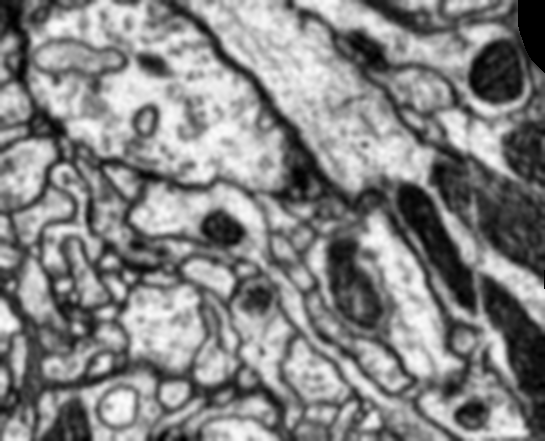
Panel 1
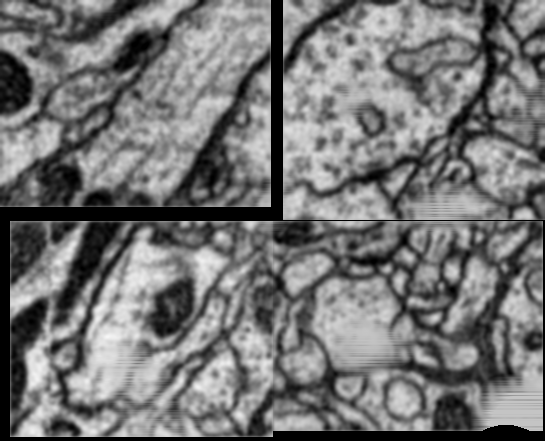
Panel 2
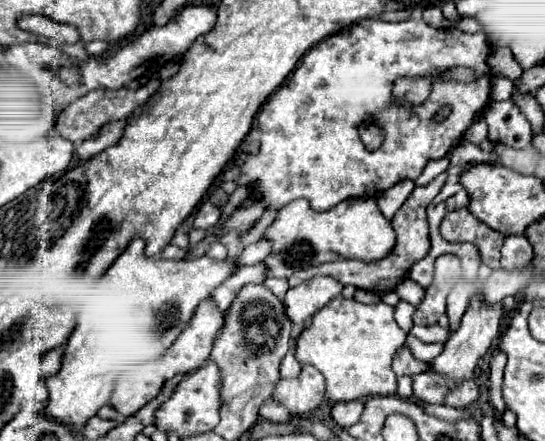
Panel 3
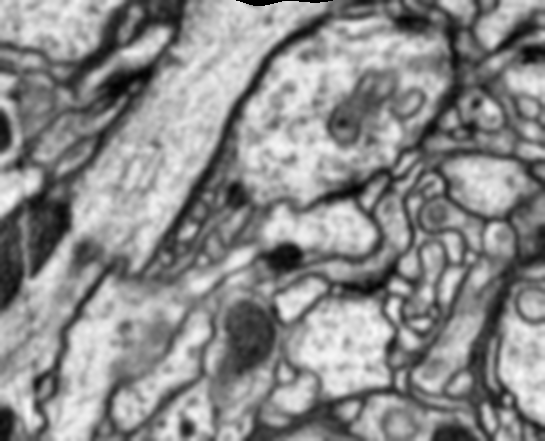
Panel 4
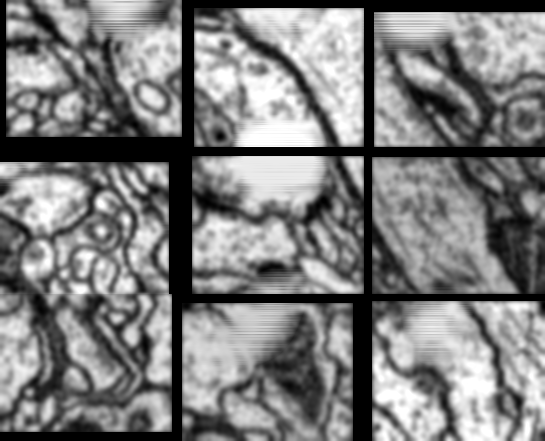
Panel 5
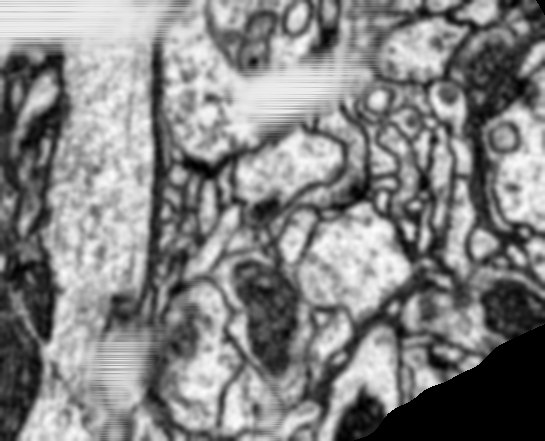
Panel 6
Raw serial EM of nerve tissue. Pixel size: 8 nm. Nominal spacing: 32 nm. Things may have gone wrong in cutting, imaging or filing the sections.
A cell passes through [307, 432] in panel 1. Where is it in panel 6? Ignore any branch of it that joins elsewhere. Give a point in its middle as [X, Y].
[304, 440]

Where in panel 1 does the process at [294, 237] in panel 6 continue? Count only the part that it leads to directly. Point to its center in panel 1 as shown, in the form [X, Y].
[204, 272]

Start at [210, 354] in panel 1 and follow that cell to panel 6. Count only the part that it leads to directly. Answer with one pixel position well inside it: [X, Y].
[332, 339]

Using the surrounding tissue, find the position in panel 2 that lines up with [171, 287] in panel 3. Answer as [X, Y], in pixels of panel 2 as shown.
[179, 274]

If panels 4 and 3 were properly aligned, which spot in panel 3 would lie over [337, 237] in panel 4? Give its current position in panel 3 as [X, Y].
[355, 239]

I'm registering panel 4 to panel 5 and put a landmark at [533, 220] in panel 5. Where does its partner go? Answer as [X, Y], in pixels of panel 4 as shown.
[26, 198]

